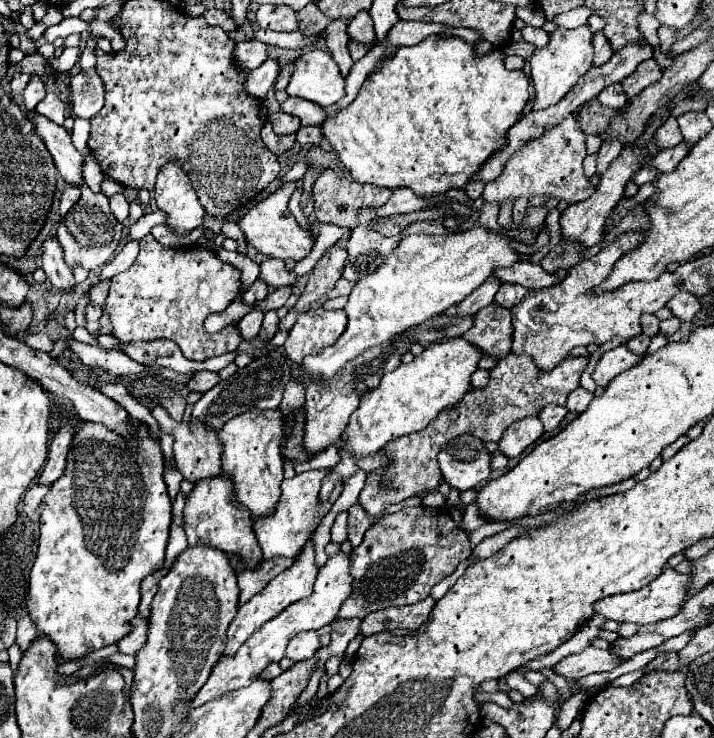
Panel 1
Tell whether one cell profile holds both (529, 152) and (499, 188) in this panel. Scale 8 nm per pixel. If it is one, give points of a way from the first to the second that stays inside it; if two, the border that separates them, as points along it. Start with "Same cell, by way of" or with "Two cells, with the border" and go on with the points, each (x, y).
Same cell, by way of (509, 169)

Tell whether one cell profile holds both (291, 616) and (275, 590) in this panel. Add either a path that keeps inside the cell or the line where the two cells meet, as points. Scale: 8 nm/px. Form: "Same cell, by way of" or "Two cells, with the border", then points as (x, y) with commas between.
Two cells, with the border (244, 644), (258, 629), (264, 626), (264, 623), (280, 615), (286, 607), (302, 599), (307, 599), (312, 594), (319, 570)

